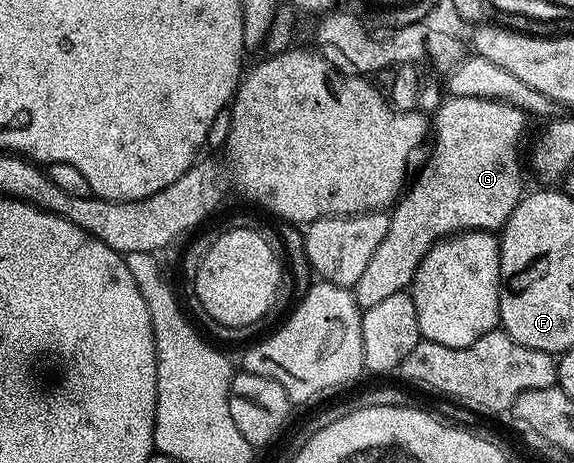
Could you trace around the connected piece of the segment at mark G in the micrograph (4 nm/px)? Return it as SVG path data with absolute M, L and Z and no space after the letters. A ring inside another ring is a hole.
M448 96L445 99L436 110L436 119L433 117L430 122L432 151L420 175L411 179L396 205L391 207L386 240L378 244L370 264L366 264L354 288L361 311L374 308L374 304L386 300L386 296L405 293L412 285L418 264L422 264L426 252L430 252L432 245L440 239L449 238L452 234L463 234L466 230L503 231L506 220L510 220L510 212L514 212L526 193L524 174L520 171L520 141L530 121L529 115L510 104L499 102L497 98Z

